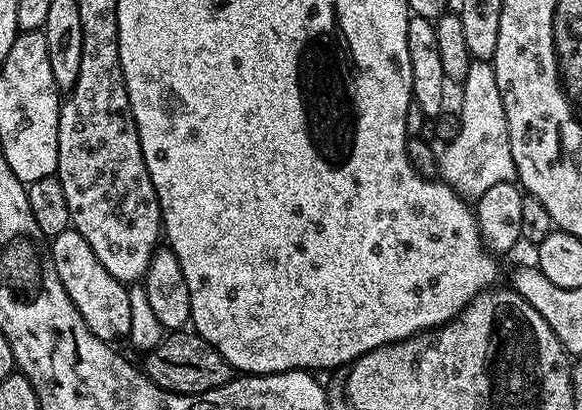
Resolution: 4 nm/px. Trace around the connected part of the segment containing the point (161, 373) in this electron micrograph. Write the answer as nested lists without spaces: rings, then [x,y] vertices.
[[[169,331],[161,342],[144,354],[143,372],[159,387],[172,393],[206,393],[233,380],[235,370],[196,331]]]

